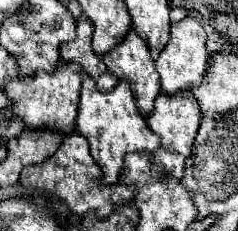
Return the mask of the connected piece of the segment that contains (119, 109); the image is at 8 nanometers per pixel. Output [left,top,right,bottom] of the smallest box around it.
[76,75,160,183]

